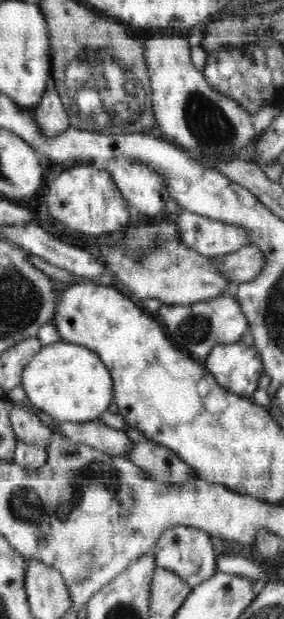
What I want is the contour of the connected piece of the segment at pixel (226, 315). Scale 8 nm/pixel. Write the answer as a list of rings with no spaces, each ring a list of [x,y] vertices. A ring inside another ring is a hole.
[[[233,293],[193,304],[163,304],[156,315],[166,326],[170,342],[178,345],[182,352],[190,353],[194,360],[204,361],[216,345],[238,343],[243,333],[249,329],[249,321]]]

